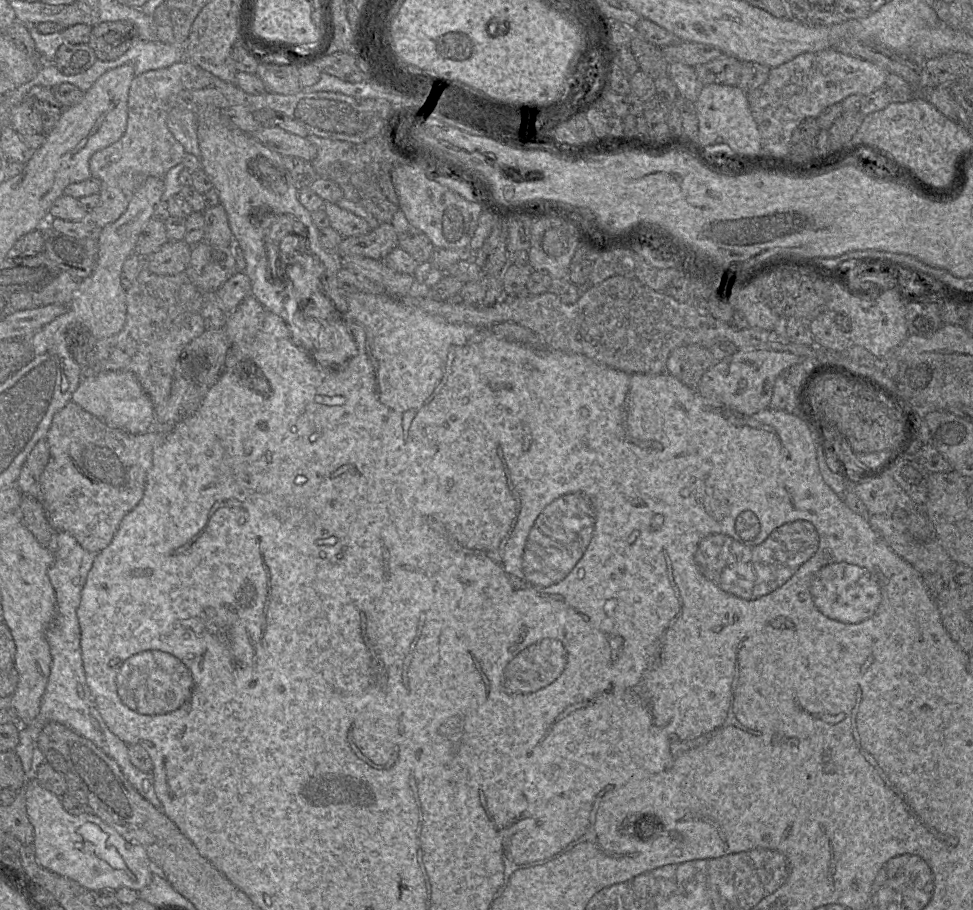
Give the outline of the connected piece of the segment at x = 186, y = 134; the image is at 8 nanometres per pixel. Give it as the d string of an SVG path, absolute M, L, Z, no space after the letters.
M172 108L167 113L167 126L188 154L201 158L194 110Z

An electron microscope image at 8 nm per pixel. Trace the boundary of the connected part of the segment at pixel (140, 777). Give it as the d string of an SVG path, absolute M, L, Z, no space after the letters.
M65 531L54 534L52 551L54 561L47 573L56 595L56 613L46 632L52 656L51 670L40 711L31 723L20 726L19 742L14 751L20 758L23 770L29 779L33 775L38 760L36 743L40 732L49 722L59 722L91 740L109 757L113 758L138 793L155 808L161 809L161 802L154 790L152 772L140 771L131 763L127 744L107 727L94 703L86 681L77 609L80 605L82 589L97 553L85 550L71 534Z

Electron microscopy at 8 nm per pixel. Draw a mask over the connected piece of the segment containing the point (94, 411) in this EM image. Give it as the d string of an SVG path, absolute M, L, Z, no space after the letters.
M108 371L83 377L71 401L109 426L130 434L149 432L155 421L154 405L131 372Z

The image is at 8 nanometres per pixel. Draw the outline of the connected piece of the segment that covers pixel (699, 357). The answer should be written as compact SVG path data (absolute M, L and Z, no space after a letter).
M690 344L675 348L666 362L666 372L691 389L697 390L703 374L714 365L709 348Z

